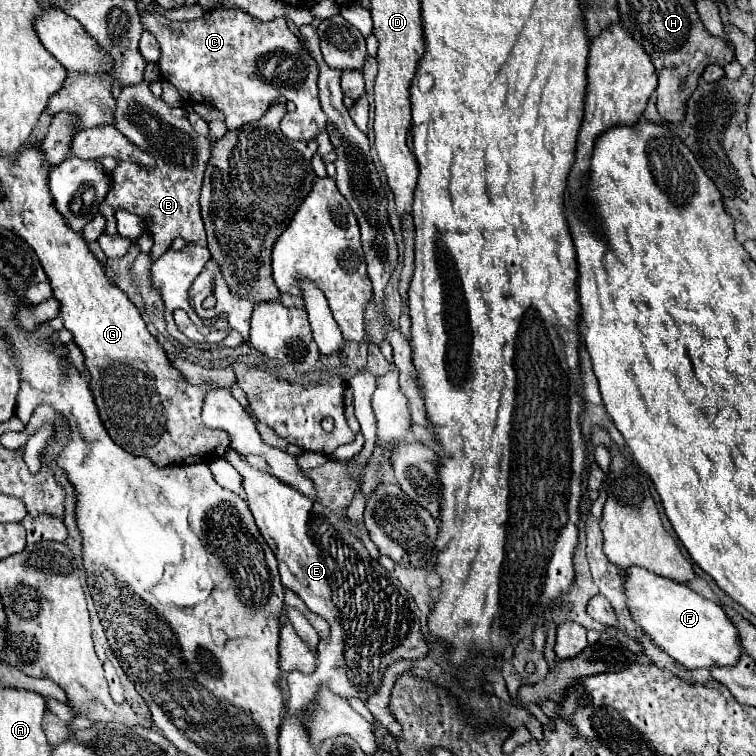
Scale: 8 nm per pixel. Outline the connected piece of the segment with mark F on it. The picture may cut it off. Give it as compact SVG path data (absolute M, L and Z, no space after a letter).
M645 568L629 570L629 576L625 576L625 594L627 608L635 616L635 622L661 650L665 650L685 668L731 668L739 662L743 654L741 638L735 624L727 618L719 602L705 600L687 584L657 576Z

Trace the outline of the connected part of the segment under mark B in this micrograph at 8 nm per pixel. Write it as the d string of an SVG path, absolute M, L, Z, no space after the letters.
M147 82L121 90L117 108L113 112L113 128L117 128L143 152L149 152L157 160L157 166L147 169L135 163L119 161L117 167L109 172L109 190L99 208L101 216L107 222L105 232L111 236L117 234L115 212L121 208L145 222L155 242L150 252L153 260L161 258L175 238L183 238L189 244L205 246L199 190L205 164L211 156L211 142L193 132L181 106L169 106L167 102L163 102L163 98L153 96Z

